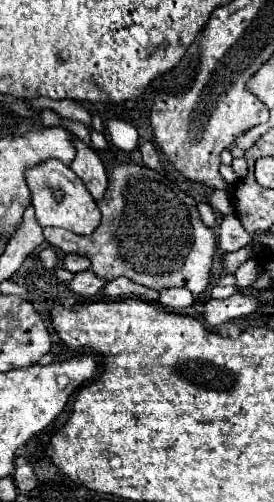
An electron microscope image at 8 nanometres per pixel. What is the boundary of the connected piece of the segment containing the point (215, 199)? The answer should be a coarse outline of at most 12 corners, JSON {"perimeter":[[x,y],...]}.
{"perimeter":[[214,189],[208,203],[220,215],[234,213],[232,199],[226,191]]}

